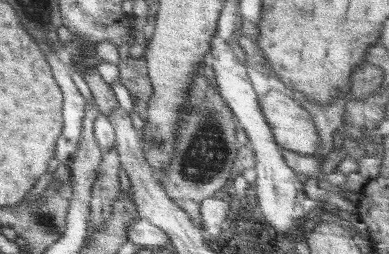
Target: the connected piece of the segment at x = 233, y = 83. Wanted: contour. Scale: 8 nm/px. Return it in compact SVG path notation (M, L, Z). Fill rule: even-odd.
M217 36L211 41L211 53L212 53L212 68L215 74L214 83L217 85L217 90L219 93L223 94L227 105L233 109L235 117L237 117L239 125L245 131L245 135L249 137L251 141L251 149L255 152L256 164L254 165L255 171L257 171L257 177L254 181L252 188L256 191L256 196L258 199L258 207L267 223L276 229L279 233L289 233L289 231L296 226L296 221L300 217L307 215L310 211L318 207L318 201L310 199L305 195L303 190L303 179L297 178L297 174L291 169L282 154L282 148L274 140L273 132L263 117L261 113L261 107L259 107L259 102L255 90L251 85L249 76L246 72L246 65L241 63L235 53L231 50L227 42L223 41L221 38L218 39Z

